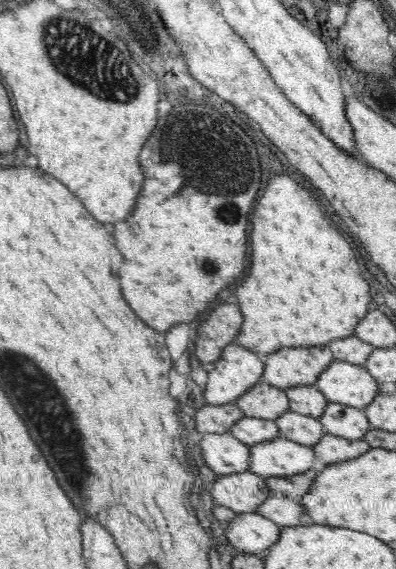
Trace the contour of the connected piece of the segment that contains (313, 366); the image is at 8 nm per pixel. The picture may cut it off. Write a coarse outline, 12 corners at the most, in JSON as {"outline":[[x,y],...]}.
{"outline":[[328,345],[263,356],[261,379],[280,389],[314,385],[334,358]]}

